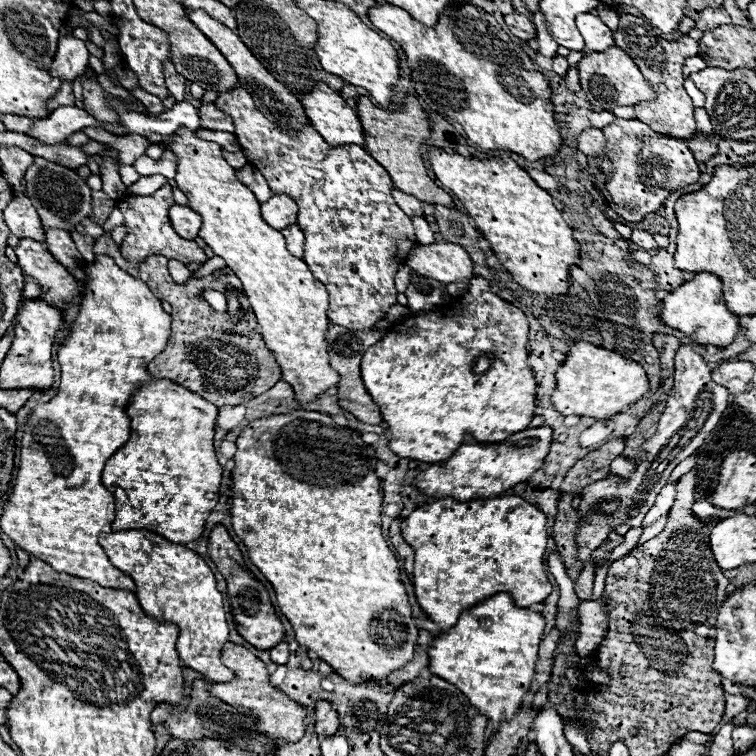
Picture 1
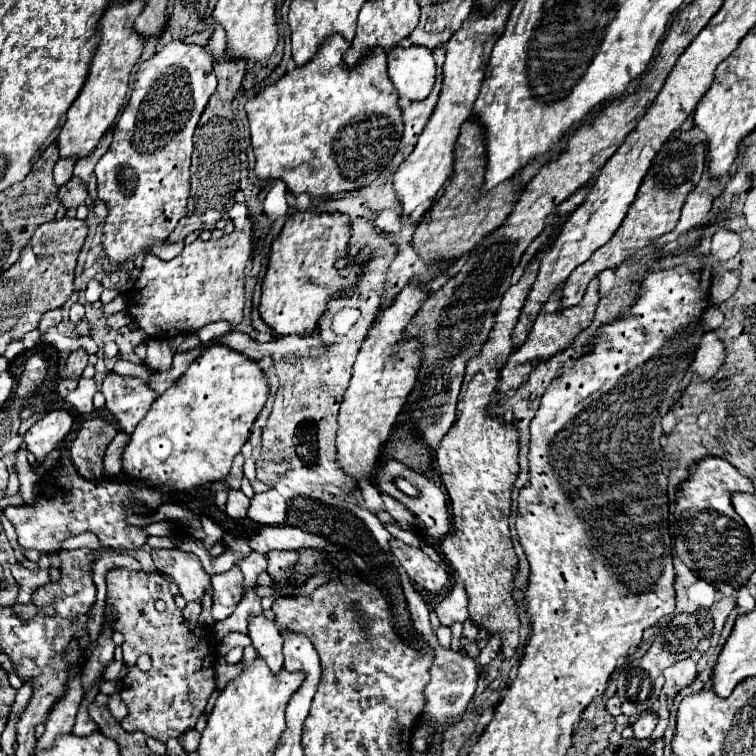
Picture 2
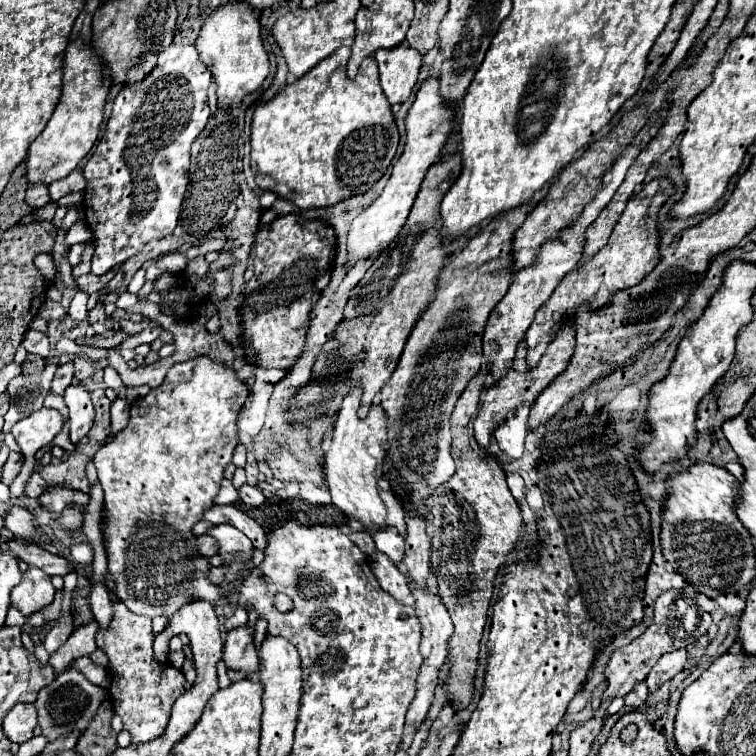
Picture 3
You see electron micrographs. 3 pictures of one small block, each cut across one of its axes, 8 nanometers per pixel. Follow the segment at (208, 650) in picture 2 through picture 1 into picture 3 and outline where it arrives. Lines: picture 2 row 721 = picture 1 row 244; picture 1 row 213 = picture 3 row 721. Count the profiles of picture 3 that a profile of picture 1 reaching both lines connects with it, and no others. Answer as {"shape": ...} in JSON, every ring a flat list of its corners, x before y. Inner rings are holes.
{"shape":[[112,596,114,616,106,630,98,630,96,644,110,658,110,698,114,712,122,718,124,730,130,732,132,744,144,743,164,734,170,720,172,704,184,694,184,674,172,664,160,664,152,658,152,620,132,614,118,598]]}

